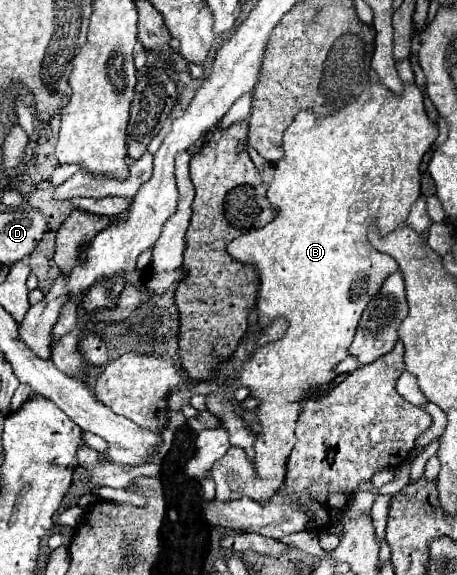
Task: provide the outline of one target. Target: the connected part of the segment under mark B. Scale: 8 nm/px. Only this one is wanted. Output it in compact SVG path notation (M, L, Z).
M380 81L370 83L360 95L330 115L316 117L312 111L300 111L292 125L284 131L284 155L274 163L274 179L268 187L268 199L278 207L278 215L266 227L248 231L226 247L230 257L242 263L252 263L260 273L260 325L266 325L276 317L286 317L288 333L272 345L256 349L256 355L244 359L242 363L238 381L252 389L252 397L260 399L256 417L260 419L262 433L254 445L256 461L248 461L242 449L230 449L212 467L216 497L222 501L250 497L258 503L268 503L268 499L282 485L286 459L296 443L294 425L302 405L330 389L330 381L336 377L334 367L348 357L348 345L354 337L362 311L380 291L386 277L398 271L398 263L392 257L378 253L368 243L368 225L376 221L376 225L382 227L382 235L388 235L398 225L406 223L410 207L420 195L422 157L432 147L436 137L438 127L426 115L424 97L418 85L404 83L404 91L394 95Z

